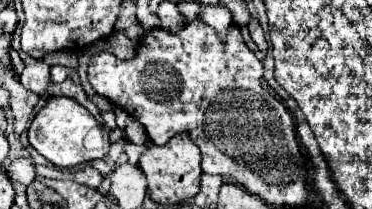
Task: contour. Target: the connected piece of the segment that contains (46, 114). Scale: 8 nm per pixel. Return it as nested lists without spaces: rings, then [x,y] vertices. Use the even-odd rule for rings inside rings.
[[[52,97],[48,103],[36,113],[28,131],[30,145],[44,155],[50,163],[58,167],[76,167],[80,163],[88,163],[108,155],[110,139],[108,131],[90,115],[86,107],[76,103],[70,97]]]

